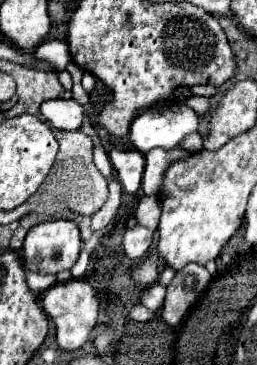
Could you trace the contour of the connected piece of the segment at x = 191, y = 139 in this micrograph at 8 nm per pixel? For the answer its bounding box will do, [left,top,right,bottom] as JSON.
[180,132,203,152]

